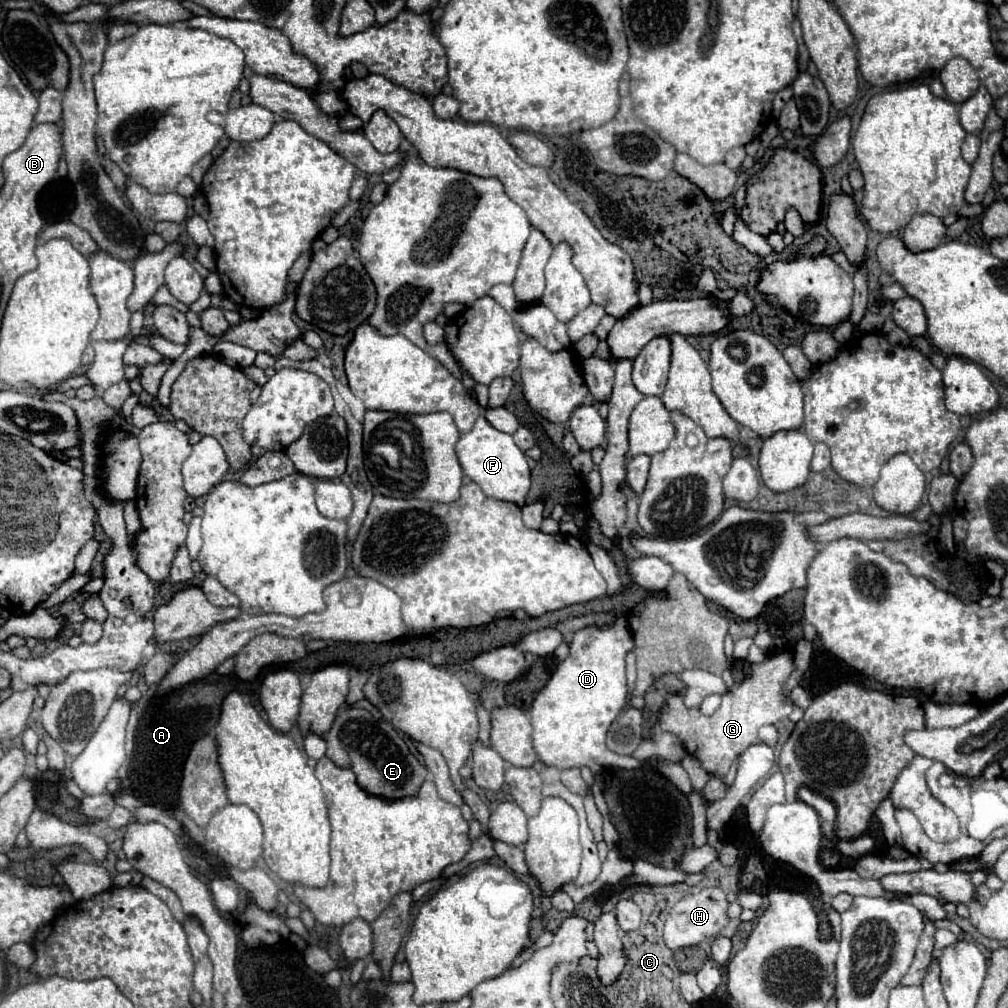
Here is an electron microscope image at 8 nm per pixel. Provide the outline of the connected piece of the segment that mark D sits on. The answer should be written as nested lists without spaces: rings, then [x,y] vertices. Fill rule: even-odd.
[[[617,616],[611,626],[589,624],[575,632],[569,656],[557,666],[547,686],[531,706],[533,748],[543,764],[555,768],[589,766],[593,774],[603,768],[639,768],[643,762],[613,754],[605,746],[605,734],[627,702],[625,658],[635,650],[633,632],[625,616]]]

